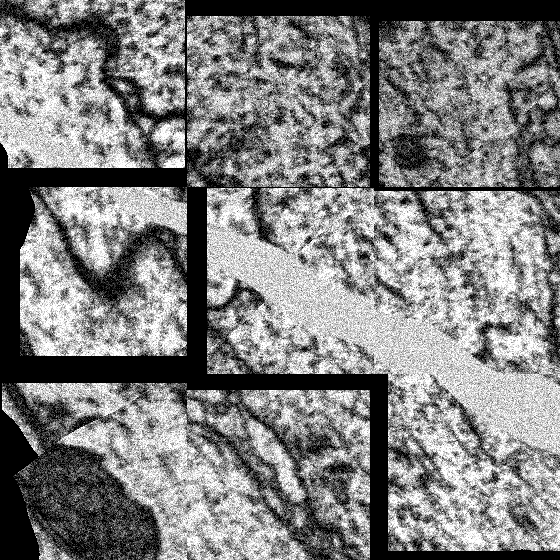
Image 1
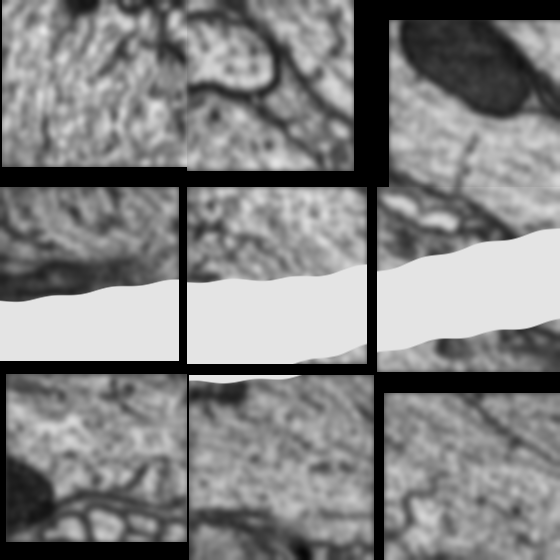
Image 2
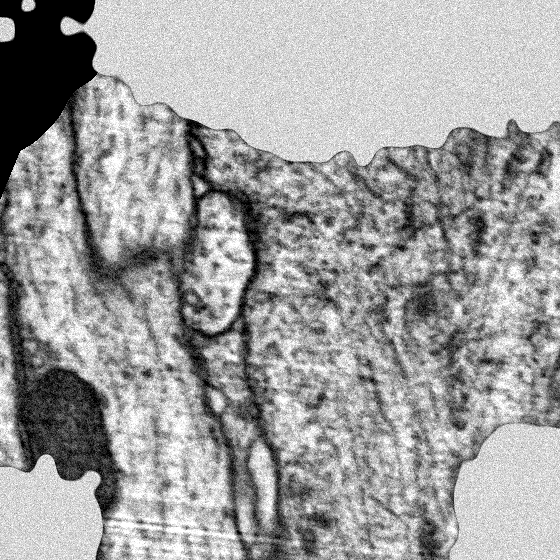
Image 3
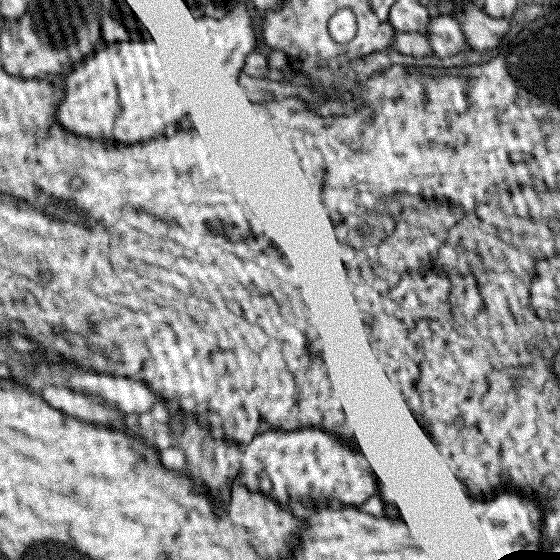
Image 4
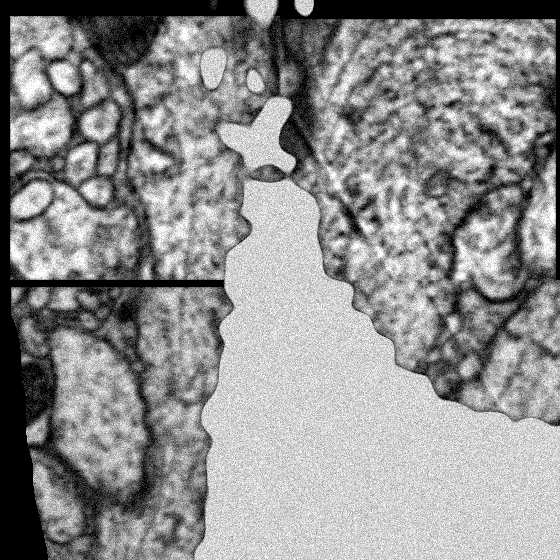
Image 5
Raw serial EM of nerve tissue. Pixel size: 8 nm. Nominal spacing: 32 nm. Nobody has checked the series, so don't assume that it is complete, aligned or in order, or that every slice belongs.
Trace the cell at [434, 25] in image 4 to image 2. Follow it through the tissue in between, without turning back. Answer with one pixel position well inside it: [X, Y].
[107, 526]

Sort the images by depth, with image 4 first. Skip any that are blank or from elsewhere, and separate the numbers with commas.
4, 3, 1, 2, 5

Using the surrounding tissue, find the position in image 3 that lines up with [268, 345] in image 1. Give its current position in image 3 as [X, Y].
[277, 384]

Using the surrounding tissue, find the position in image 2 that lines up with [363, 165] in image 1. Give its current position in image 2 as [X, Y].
[222, 254]

